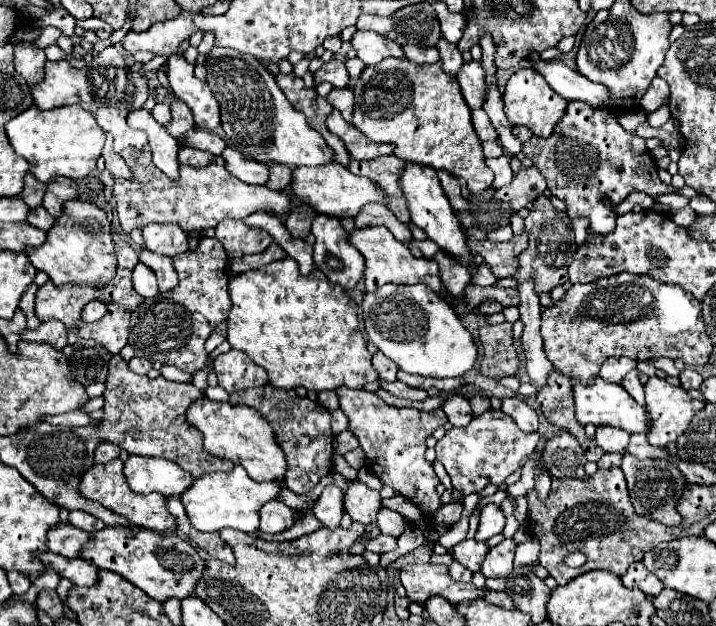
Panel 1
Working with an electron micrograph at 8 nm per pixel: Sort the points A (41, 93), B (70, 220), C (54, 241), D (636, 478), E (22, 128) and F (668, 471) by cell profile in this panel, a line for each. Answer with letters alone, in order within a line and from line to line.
A
B C
D F
E

